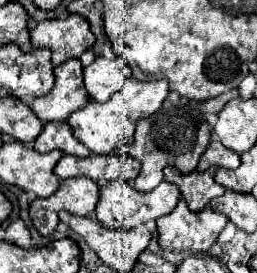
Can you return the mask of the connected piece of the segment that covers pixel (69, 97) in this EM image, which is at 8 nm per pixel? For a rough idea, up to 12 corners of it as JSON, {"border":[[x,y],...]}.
{"border":[[80,60],[54,68],[54,86],[30,108],[42,122],[88,104]]}

